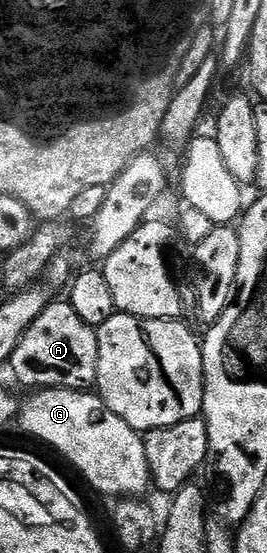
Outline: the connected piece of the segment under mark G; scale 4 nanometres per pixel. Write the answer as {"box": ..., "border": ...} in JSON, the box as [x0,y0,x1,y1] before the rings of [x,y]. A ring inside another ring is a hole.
{"box":[19,388,151,498],"border":[[[43,388],[34,391],[32,394],[26,396],[29,397],[27,397],[26,400],[22,399],[19,404],[19,425],[21,424],[22,430],[25,431],[27,435],[34,436],[34,438],[37,440],[42,440],[42,442],[45,443],[47,447],[54,448],[54,450],[57,451],[58,454],[61,455],[62,458],[65,459],[67,463],[74,464],[74,466],[77,467],[78,474],[81,475],[82,478],[85,479],[86,482],[89,483],[90,486],[93,487],[95,491],[102,492],[102,494],[105,496],[113,496],[112,498],[141,498],[146,495],[144,493],[145,491],[147,490],[150,491],[151,481],[149,479],[149,467],[147,466],[147,456],[145,454],[145,441],[143,439],[142,433],[135,431],[135,429],[132,428],[131,426],[127,426],[127,422],[123,422],[123,418],[119,418],[119,414],[115,414],[114,412],[112,412],[112,410],[107,405],[105,405],[104,402],[102,402],[100,395],[98,395],[96,391],[82,390],[79,388]]]}

